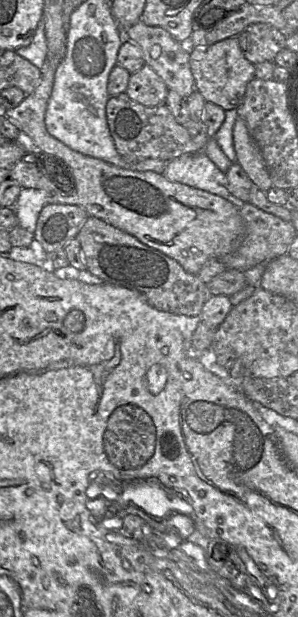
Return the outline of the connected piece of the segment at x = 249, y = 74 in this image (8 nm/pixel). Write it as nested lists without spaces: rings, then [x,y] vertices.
[[[229,37],[206,47],[194,47],[189,54],[189,64],[195,90],[224,111],[237,109],[246,92],[247,84],[254,78],[254,65],[243,55],[237,37]]]

